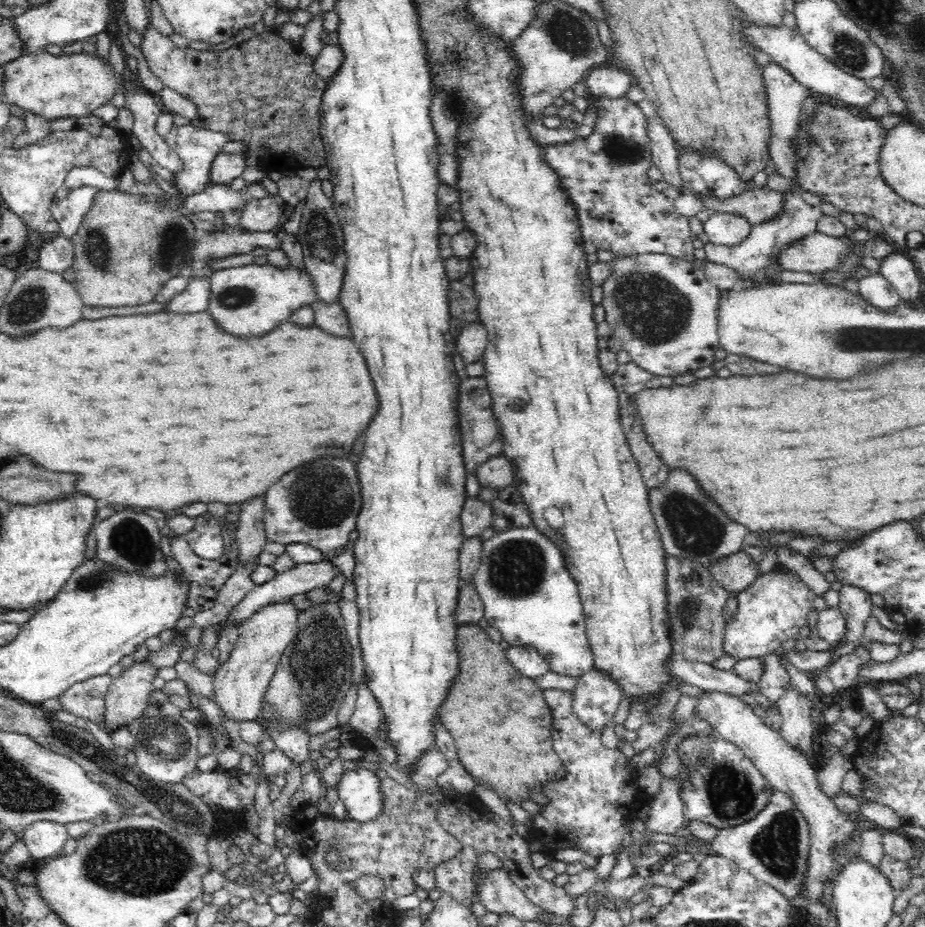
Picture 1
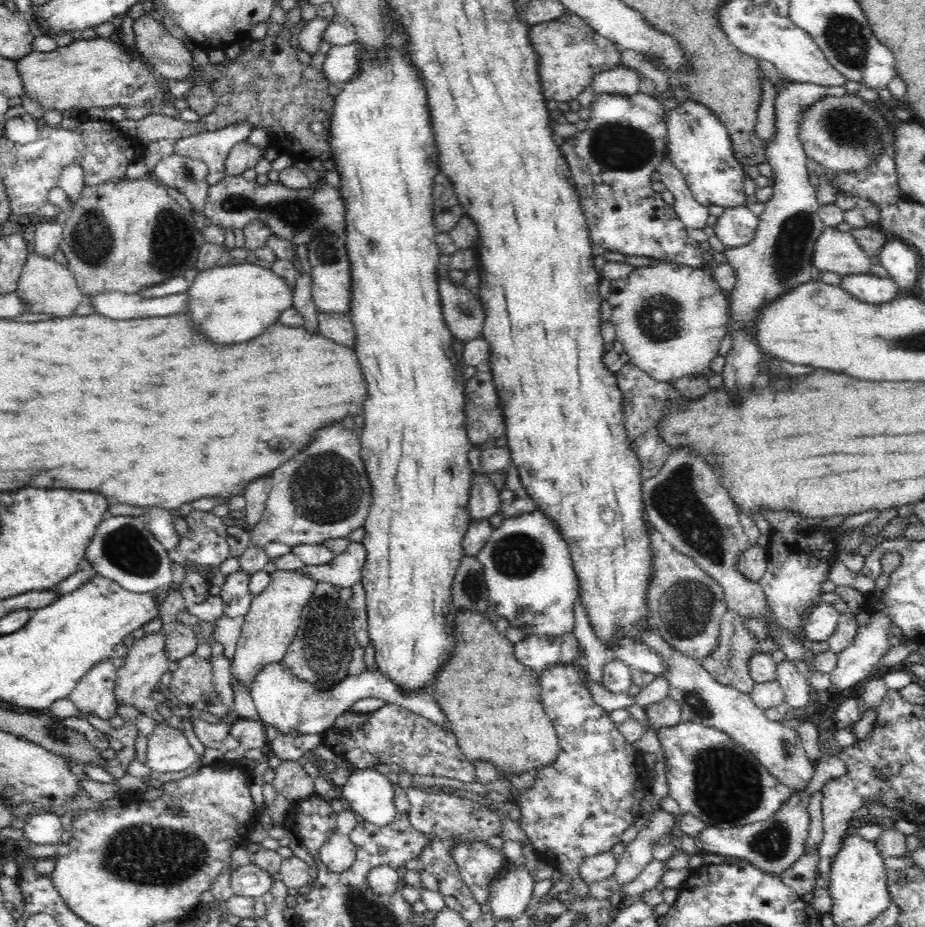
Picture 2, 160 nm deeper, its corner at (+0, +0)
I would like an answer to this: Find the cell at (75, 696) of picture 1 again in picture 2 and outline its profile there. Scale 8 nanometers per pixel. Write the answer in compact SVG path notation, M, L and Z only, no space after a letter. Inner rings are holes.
M113 658L98 662L71 691L68 698L84 714L95 714L104 720L116 715L119 707L114 698L117 670Z

